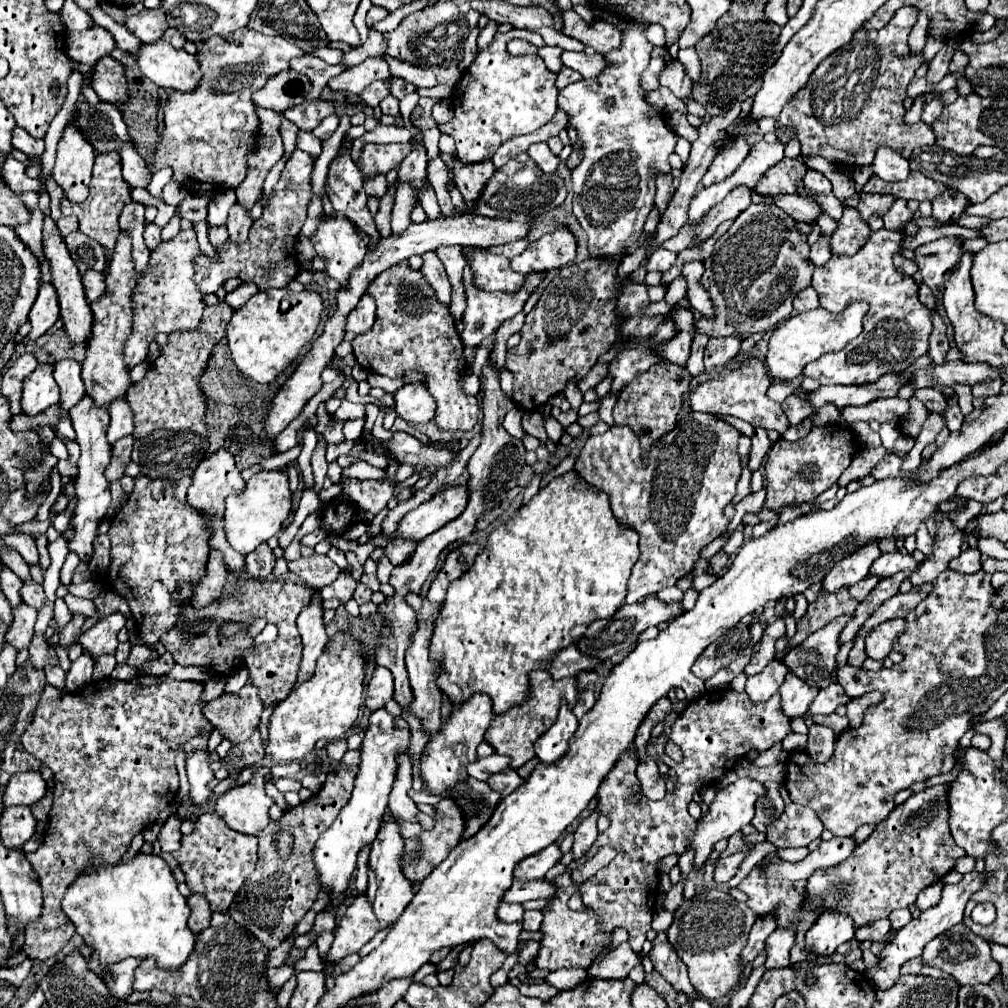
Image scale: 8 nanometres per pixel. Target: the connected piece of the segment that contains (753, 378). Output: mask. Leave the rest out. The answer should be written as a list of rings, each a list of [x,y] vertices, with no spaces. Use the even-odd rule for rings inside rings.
[[[753,358],[741,364],[739,368],[731,372],[721,372],[717,378],[697,386],[697,390],[689,396],[689,402],[691,402],[691,408],[697,412],[709,412],[715,416],[735,416],[749,422],[753,428],[761,426],[761,428],[777,430],[779,434],[783,434],[789,428],[789,420],[785,412],[781,410],[781,404],[767,398],[765,392],[769,386],[771,386],[771,380],[767,376],[763,362]]]

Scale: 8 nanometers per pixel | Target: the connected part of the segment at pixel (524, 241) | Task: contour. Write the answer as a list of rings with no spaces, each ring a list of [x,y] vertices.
[[[521,238],[521,240],[515,240],[515,242],[509,242],[505,246],[493,246],[485,252],[493,252],[493,254],[501,254],[501,256],[517,256],[521,254],[525,248],[529,246],[529,238]]]

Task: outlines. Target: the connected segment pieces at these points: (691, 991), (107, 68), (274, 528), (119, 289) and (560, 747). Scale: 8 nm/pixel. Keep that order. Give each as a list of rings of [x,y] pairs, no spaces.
[[[659,932],[653,940],[653,948],[649,952],[649,958],[655,966],[655,970],[677,990],[685,992],[689,998],[697,998],[697,990],[687,978],[687,968],[681,962],[681,958],[673,952],[673,946],[667,940],[665,932]]]
[[[103,56],[101,60],[97,60],[97,64],[93,68],[91,86],[97,92],[97,96],[109,104],[121,106],[129,98],[123,66],[121,66],[121,62],[113,60],[111,56]]]
[[[261,470],[253,474],[247,484],[245,492],[241,496],[227,496],[225,502],[225,534],[229,544],[241,552],[249,554],[255,550],[261,542],[267,542],[271,536],[275,536],[281,530],[281,524],[285,522],[289,510],[291,510],[291,490],[289,490],[289,476],[283,470]]]
[[[119,234],[117,246],[111,256],[111,266],[109,272],[105,274],[107,282],[107,292],[105,298],[99,298],[97,302],[91,304],[95,322],[91,330],[91,340],[87,346],[87,356],[83,360],[83,372],[81,378],[87,388],[87,396],[93,398],[93,402],[99,408],[109,410],[109,404],[117,398],[125,398],[127,390],[133,386],[131,380],[131,370],[125,364],[123,348],[125,348],[125,338],[129,338],[129,332],[133,332],[133,284],[135,284],[135,274],[133,274],[133,258],[131,258],[131,238],[127,234]]]
[[[561,704],[555,724],[535,744],[537,758],[545,764],[561,760],[561,756],[565,756],[569,750],[569,740],[573,738],[575,730],[577,730],[575,714],[567,708],[567,704]]]

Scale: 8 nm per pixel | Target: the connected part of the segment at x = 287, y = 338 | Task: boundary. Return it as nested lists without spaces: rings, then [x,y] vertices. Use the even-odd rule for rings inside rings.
[[[289,288],[257,292],[245,306],[235,310],[227,324],[227,344],[237,368],[261,384],[275,378],[301,354],[303,346],[313,340],[323,314],[323,298],[315,290],[293,292]]]

